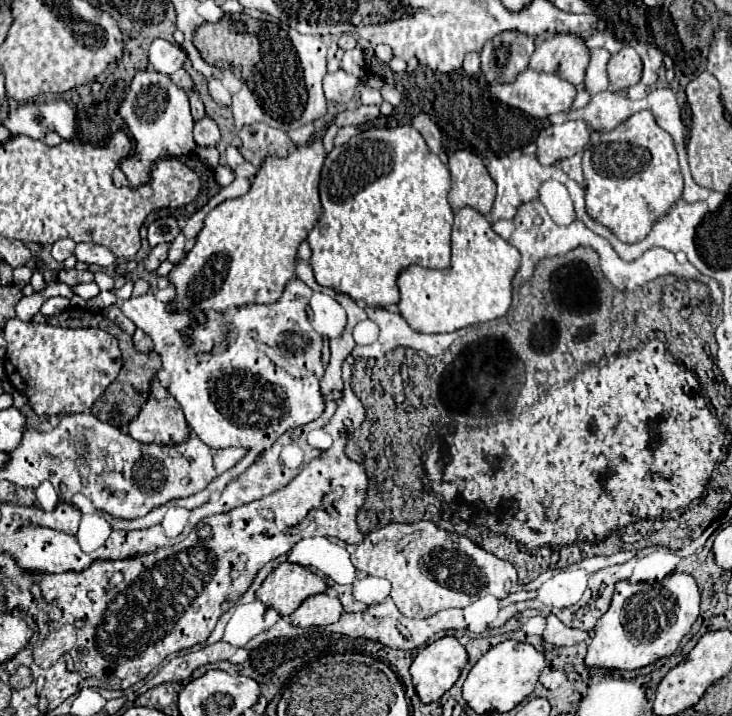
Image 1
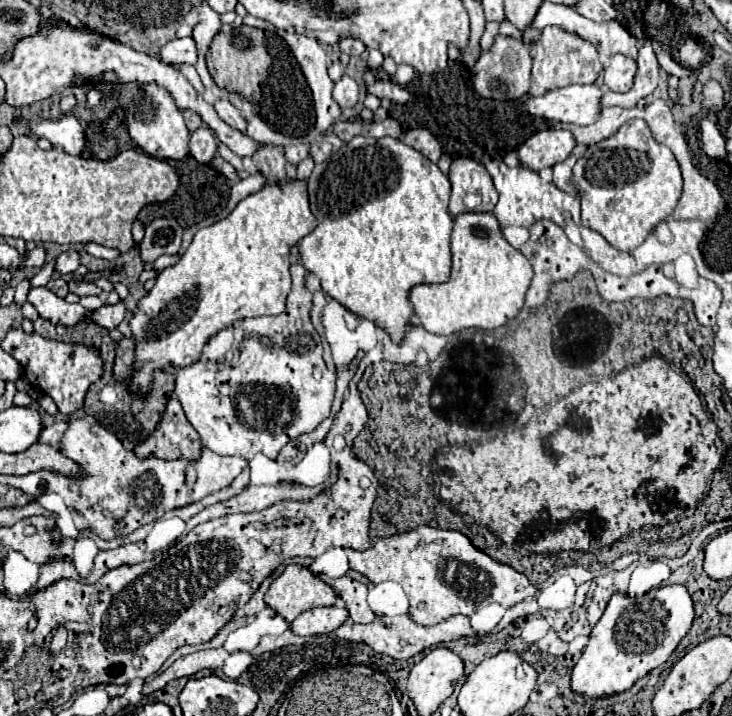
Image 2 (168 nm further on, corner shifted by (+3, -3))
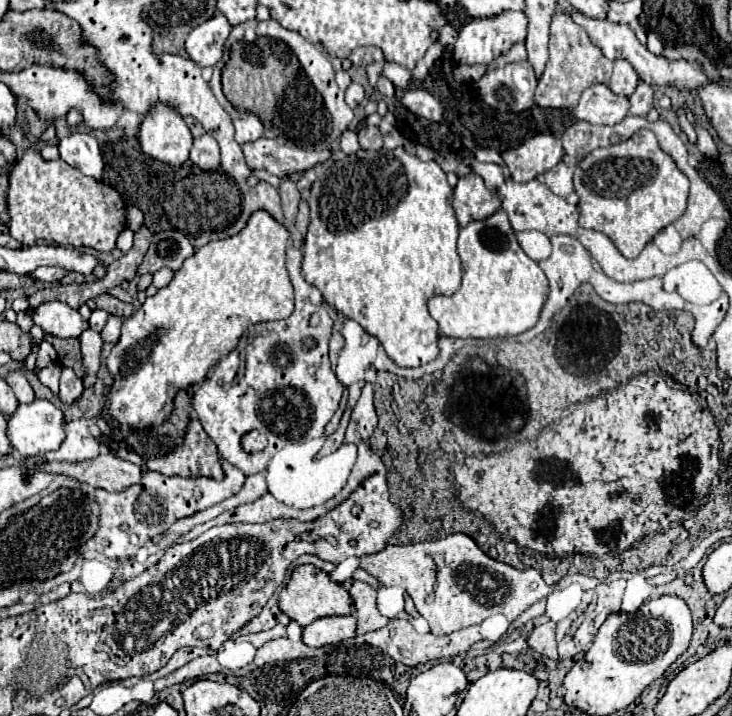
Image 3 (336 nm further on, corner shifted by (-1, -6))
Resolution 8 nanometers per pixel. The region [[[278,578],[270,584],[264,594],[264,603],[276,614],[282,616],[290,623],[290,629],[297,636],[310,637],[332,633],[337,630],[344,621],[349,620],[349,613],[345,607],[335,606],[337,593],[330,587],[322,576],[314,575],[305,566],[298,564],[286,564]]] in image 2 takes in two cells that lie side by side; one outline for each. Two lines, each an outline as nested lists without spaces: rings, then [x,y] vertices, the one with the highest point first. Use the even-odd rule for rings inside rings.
[[[286,564],[283,571],[270,584],[263,599],[286,622],[291,623],[306,610],[336,603],[336,591],[322,576],[298,564]]]
[[[318,606],[296,616],[289,626],[297,636],[310,637],[332,633],[347,620],[349,620],[349,613],[345,607]]]

